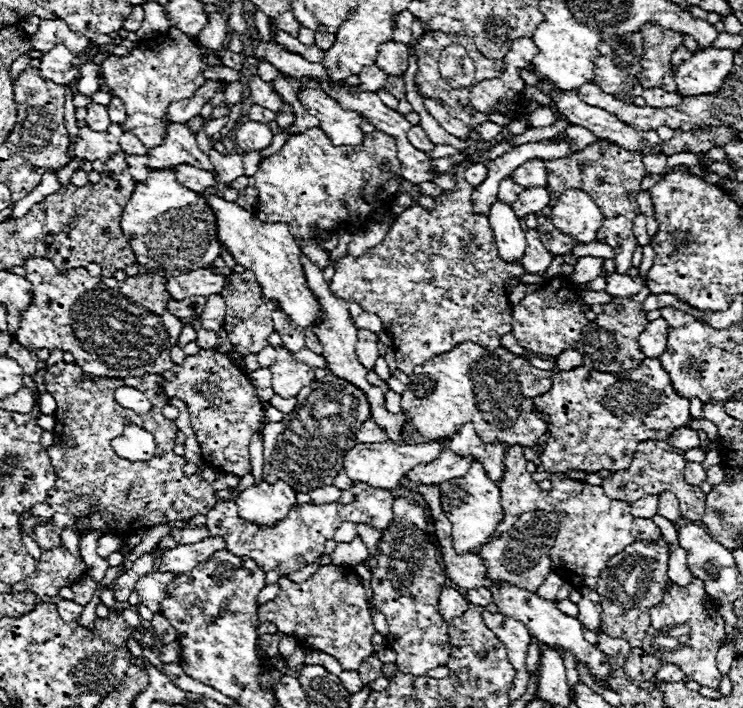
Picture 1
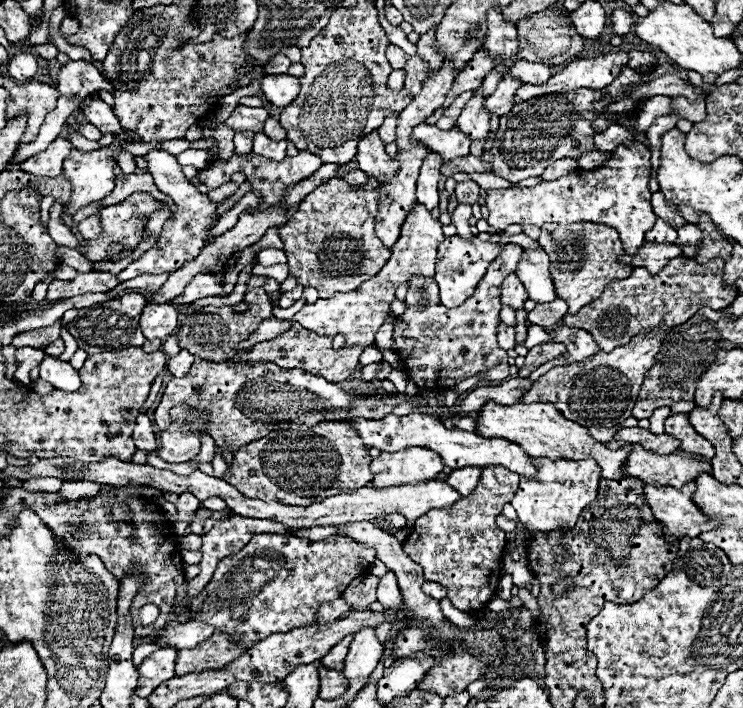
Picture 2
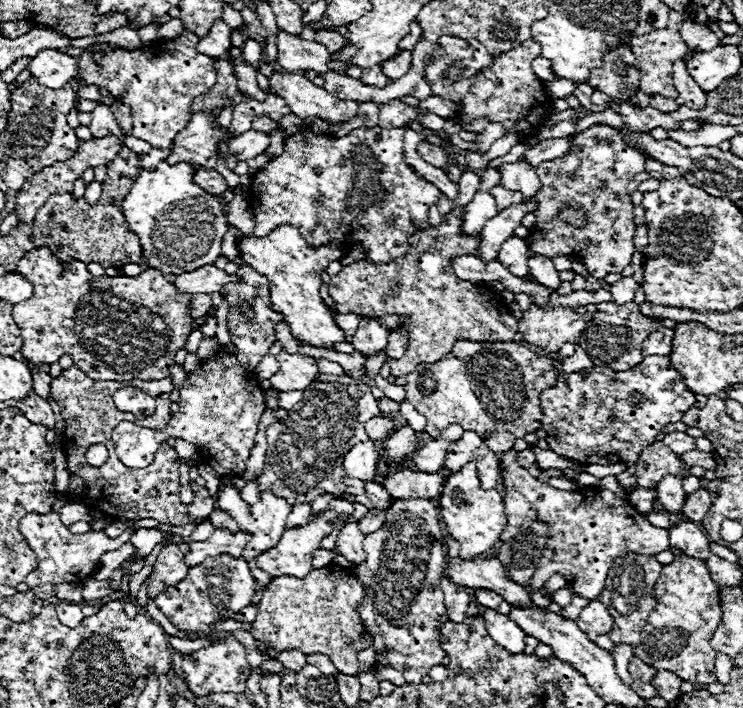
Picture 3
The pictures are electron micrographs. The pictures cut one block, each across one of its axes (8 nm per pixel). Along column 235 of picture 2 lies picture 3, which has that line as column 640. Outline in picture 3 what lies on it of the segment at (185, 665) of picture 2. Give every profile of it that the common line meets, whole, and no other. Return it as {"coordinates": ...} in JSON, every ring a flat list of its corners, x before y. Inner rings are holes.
{"coordinates":[[670,548,674,554,674,562,662,566,660,578,654,584,656,606,648,616,648,630,682,630,682,632,644,632,644,640,640,646,632,648,634,656,644,660,656,672,668,670,674,672,680,680,692,684,712,684,714,676,714,660,716,652,710,646,712,632,718,628,722,620,722,610,718,604,718,588,710,578,708,566,704,560,696,560,686,556,680,548]]}

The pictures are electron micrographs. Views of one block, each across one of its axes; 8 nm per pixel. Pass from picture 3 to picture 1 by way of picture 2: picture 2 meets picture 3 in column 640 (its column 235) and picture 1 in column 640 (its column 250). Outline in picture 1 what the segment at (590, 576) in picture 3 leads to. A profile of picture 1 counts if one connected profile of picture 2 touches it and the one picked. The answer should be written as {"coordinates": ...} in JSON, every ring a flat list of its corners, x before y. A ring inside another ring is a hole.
{"coordinates":[[508,452,506,460,506,472,502,482,498,484,500,488,500,502,504,508,504,520,498,524,498,532,508,532,508,528,516,522,518,514,528,512,528,510,552,510,560,516,560,534,556,538,556,546,550,550,550,558,554,560,556,570,562,568,564,580,574,586,574,588,596,588,600,572,606,568,608,560,616,554,622,552,628,544,634,540,656,540,660,538,658,526,650,518,634,518,630,514,630,504,612,500,604,494,600,486,592,486,574,478,568,478,564,472,556,472,550,476,552,488,542,490,538,484,528,476,522,476,518,480,518,458,516,454]]}

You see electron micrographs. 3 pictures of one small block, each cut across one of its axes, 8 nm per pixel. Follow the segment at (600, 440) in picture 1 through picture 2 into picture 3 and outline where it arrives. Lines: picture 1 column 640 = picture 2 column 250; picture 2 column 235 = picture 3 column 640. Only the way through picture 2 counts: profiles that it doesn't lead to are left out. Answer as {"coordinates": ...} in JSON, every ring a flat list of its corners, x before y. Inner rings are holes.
{"coordinates":[[648,356,636,368,624,372,594,366,582,372,560,374,556,384,540,394,540,408,544,414,542,424,548,432,546,442,550,444,550,450,582,464,616,464,616,462,634,464,638,460,640,448,652,444,656,440,656,434,668,422,678,422,684,416,684,412,692,406,694,406,694,392,688,390,684,378,674,370,668,356],[612,414,618,416,616,422,608,422],[552,434,556,436,568,434,568,436,552,438]]}

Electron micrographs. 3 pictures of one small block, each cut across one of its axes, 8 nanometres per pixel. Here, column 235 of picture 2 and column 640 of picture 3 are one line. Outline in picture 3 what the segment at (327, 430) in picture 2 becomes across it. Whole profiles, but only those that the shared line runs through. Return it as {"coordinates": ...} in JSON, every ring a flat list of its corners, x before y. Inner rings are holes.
{"coordinates":[[664,442,650,444,638,456,638,482,634,488,656,488,666,474,684,476,684,462]]}

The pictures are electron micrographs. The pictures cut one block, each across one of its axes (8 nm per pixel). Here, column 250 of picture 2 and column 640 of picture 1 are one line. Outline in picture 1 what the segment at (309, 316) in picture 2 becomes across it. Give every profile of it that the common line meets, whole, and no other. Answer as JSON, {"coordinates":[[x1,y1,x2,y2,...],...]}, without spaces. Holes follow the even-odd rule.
{"coordinates":[[660,316,660,318,648,322,646,330,638,338,638,344,640,344,640,348,644,350,646,356,656,356,658,358,666,350,666,338,668,338,668,324]]}

